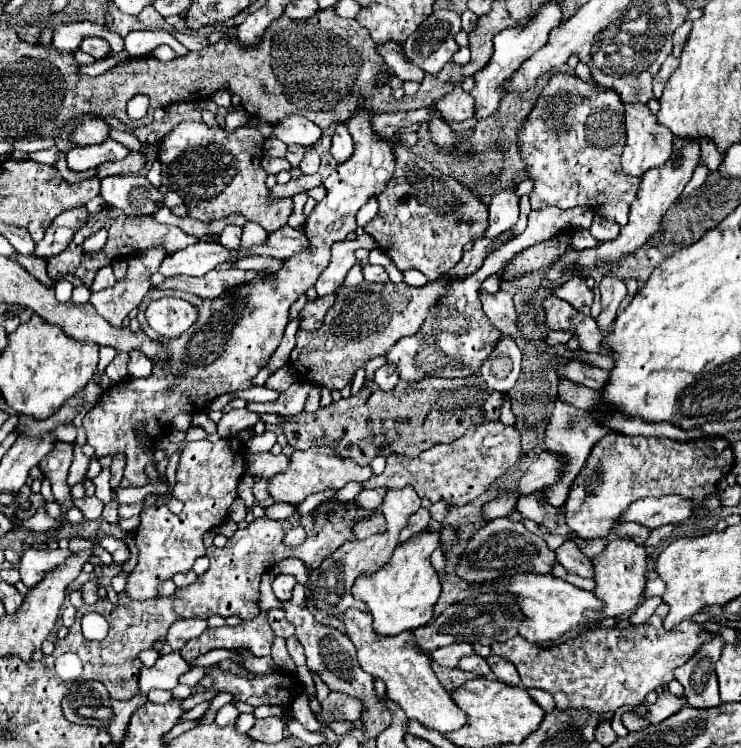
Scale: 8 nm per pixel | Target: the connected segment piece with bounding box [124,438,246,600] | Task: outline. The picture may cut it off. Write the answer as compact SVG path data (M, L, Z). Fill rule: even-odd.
M236 438L218 442L198 440L186 444L176 470L176 484L170 488L168 494L160 496L154 506L146 508L140 514L142 520L136 530L136 546L140 556L124 588L130 598L156 598L160 582L170 580L178 572L190 570L194 560L206 554L202 542L204 532L220 526L228 516L230 504L238 498L238 480L244 474L244 452L244 444ZM168 496L184 502L184 510L180 514L172 514L166 508Z

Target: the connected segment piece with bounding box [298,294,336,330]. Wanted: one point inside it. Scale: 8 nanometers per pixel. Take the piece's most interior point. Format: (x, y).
(312, 315)

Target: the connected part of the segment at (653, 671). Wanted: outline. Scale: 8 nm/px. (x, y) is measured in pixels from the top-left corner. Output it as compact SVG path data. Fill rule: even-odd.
M660 604L656 608L656 612L650 616L648 622L640 624L640 626L632 626L632 640L630 634L618 628L610 628L610 630L589 630L588 632L578 636L574 640L565 642L550 648L550 650L542 650L530 642L524 642L522 636L514 636L506 642L496 642L492 644L492 652L510 660L520 678L522 684L526 688L540 688L546 690L554 696L556 708L558 710L568 710L568 708L586 708L592 712L600 712L600 714L610 714L622 706L638 706L642 704L642 700L646 698L648 692L658 690L662 686L666 686L668 682L674 680L674 670L682 664L686 664L696 650L702 646L704 640L708 640L712 634L702 626L696 624L692 620L684 620L678 626L674 626L674 630L666 632L662 628L662 620L668 614L668 606Z

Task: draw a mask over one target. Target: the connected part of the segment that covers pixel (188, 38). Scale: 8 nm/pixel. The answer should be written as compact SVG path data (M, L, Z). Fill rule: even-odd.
M174 32L172 36L176 36L180 40L180 44L184 44L188 50L202 50L202 48L206 48L210 44L208 38L198 36L194 32Z

